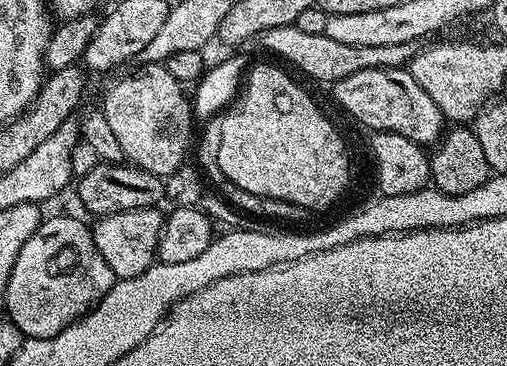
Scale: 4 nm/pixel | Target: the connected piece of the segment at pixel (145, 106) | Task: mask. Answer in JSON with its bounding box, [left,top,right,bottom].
[103,64,194,175]

